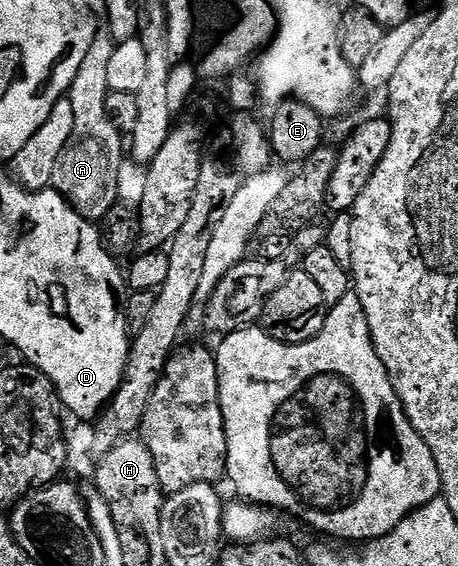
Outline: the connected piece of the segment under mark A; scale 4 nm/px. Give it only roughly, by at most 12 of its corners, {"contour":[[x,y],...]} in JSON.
{"contour":[[94,34],[68,99],[76,127],[52,187],[95,223],[119,204],[108,119],[115,40]]}

